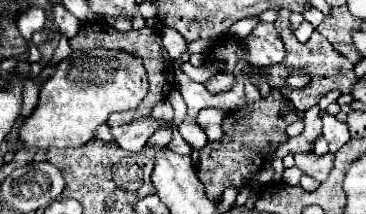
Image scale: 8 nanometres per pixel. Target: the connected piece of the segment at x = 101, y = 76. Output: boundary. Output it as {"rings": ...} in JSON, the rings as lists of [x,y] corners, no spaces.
{"rings":[[[94,49],[88,53],[76,51],[60,61],[54,75],[44,81],[36,109],[24,119],[18,131],[18,145],[22,149],[80,147],[92,139],[94,129],[106,123],[112,113],[136,109],[146,93],[148,79],[138,57],[106,49]]]}

